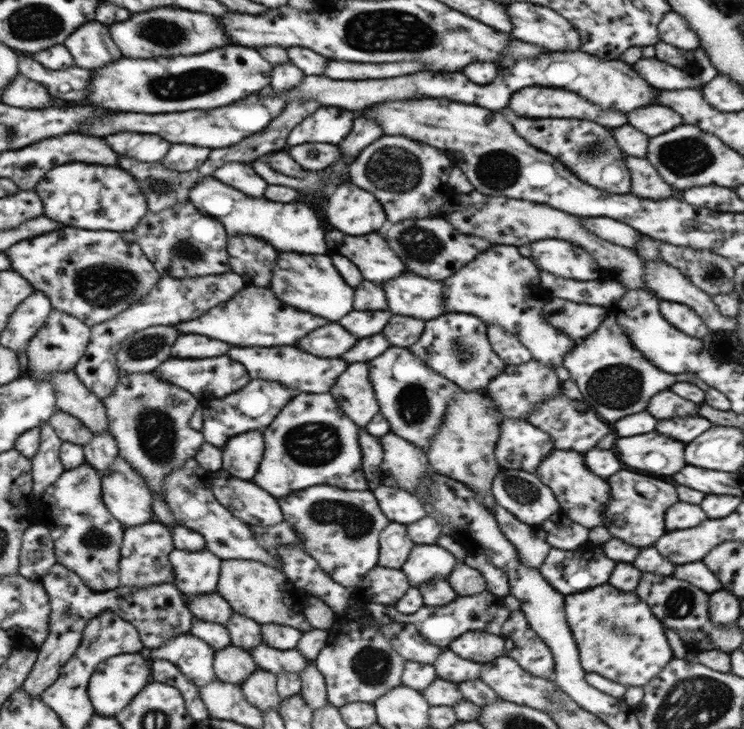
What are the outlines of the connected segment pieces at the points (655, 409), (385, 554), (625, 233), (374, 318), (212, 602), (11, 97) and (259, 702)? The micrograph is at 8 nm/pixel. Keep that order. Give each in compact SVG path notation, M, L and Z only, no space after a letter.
M670 390L658 392L652 396L648 408L646 408L654 418L664 420L664 418L674 418L674 416L696 416L698 414L698 406L694 402L688 402L680 396L676 396Z
M389 522L380 533L379 564L384 568L401 569L414 545L415 542L409 535L407 525Z
M586 217L582 220L584 228L594 232L596 236L604 238L604 240L625 246L632 250L636 250L637 242L641 239L641 232L628 227L622 222L607 218L607 217Z
M353 310L348 316L344 316L344 318L340 320L340 324L342 324L350 334L358 336L360 340L361 338L366 338L374 334L380 334L386 324L388 324L391 316L391 310L384 310L384 312L376 312L376 310Z
M217 592L208 596L198 596L192 602L187 602L186 606L196 619L222 624L222 626L226 626L228 619L234 614L230 604Z
M18 74L12 84L8 84L4 92L2 103L16 108L50 108L50 96L44 85L34 80L28 80L27 76Z
M256 669L243 680L240 687L244 699L261 712L268 712L268 710L280 712L282 700L277 693L277 675L274 673Z

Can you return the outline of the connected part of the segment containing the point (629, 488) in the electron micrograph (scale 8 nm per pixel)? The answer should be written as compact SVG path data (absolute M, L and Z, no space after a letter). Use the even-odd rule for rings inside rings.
M620 470L614 476L608 478L610 490L612 490L612 500L606 508L606 518L604 518L604 526L610 530L610 534L614 538L620 538L628 544L634 546L652 546L664 532L664 514L666 510L678 502L678 494L676 488L668 482L656 480L656 478L648 478L648 476L640 476L628 470ZM640 484L652 484L648 490L644 488L644 494L638 490L642 488Z

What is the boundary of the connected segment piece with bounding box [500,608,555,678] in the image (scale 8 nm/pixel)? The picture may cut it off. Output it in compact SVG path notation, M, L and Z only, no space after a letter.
M521 608L508 616L500 637L505 643L504 654L516 660L526 672L542 678L555 674L555 660L550 648L528 625Z

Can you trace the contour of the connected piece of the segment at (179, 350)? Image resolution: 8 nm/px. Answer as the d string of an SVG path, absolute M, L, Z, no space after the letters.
M197 334L179 335L180 340L176 340L176 358L212 358L212 356L222 356L228 352L228 344L210 340L206 336Z

